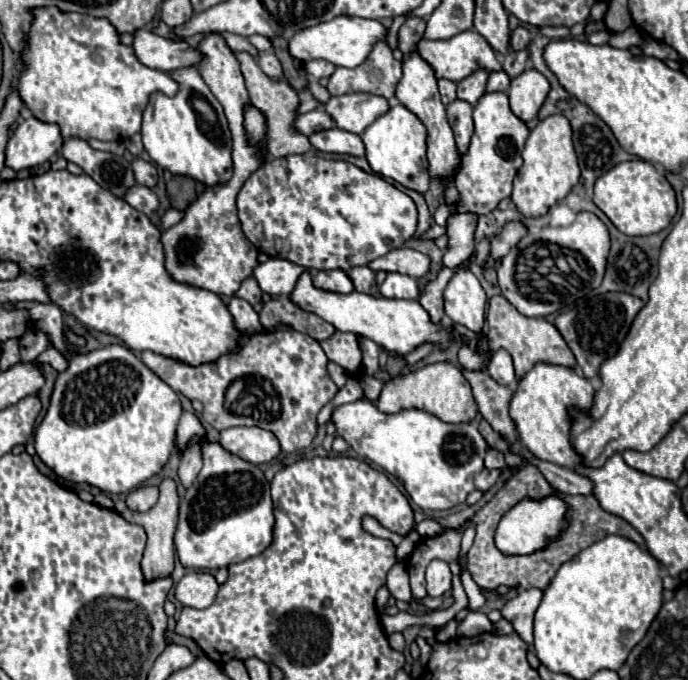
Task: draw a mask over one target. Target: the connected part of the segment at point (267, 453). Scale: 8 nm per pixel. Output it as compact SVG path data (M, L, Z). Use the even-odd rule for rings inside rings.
M233 426L221 430L219 444L227 448L231 454L239 456L241 460L247 460L251 464L263 464L271 462L279 452L279 440L273 432L257 428L257 426Z

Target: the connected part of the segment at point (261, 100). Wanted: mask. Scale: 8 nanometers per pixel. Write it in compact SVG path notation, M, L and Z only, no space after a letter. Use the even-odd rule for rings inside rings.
M233 52L235 58L241 64L241 72L245 78L245 86L249 92L251 102L265 112L267 122L269 122L269 154L273 158L283 158L291 154L305 154L311 152L313 146L309 144L309 138L301 132L295 130L295 118L297 118L297 108L299 108L299 98L297 92L283 80L273 80L269 78L255 62L255 58L249 52Z

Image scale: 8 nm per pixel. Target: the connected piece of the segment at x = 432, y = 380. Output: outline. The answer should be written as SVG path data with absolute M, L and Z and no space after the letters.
M447 362L429 364L417 372L397 376L397 378L385 382L377 408L385 414L395 414L401 410L419 408L419 410L425 410L425 412L441 418L443 422L449 422L449 424L471 422L477 416L477 402L471 394L471 386L469 386L467 378L463 376L461 368L447 364Z

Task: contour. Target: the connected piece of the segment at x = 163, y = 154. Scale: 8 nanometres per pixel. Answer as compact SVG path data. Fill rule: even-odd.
M191 66L185 70L175 70L171 76L179 82L177 96L169 98L157 92L149 98L149 104L143 112L141 134L145 150L157 166L169 170L171 174L189 176L207 188L225 184L233 174L233 140L223 106L203 82L197 68Z

